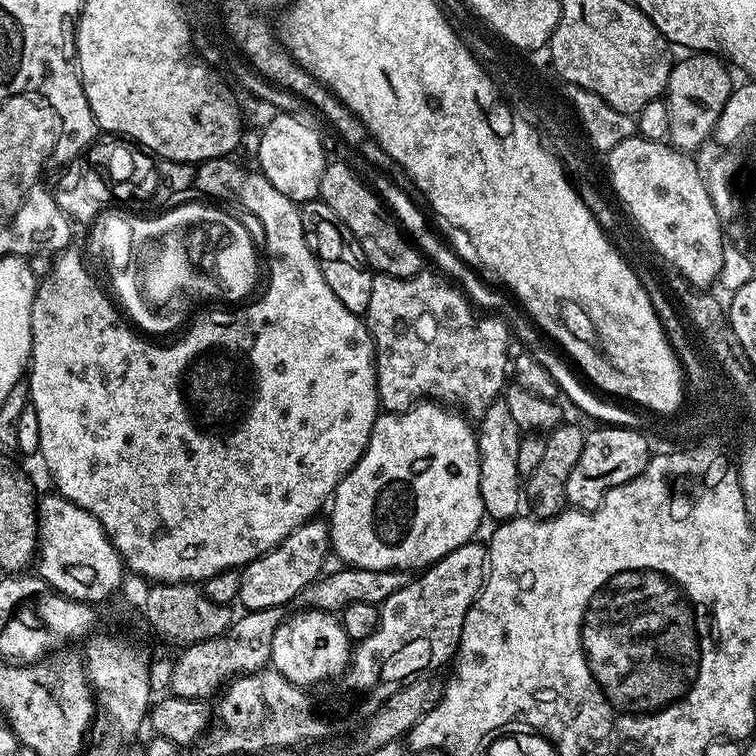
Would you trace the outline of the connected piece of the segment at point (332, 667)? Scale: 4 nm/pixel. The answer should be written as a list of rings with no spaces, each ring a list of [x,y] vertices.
[[[296,610],[285,615],[274,630],[271,667],[290,682],[301,686],[320,686],[332,682],[348,667],[354,651],[353,641],[342,630],[339,619],[330,612]]]

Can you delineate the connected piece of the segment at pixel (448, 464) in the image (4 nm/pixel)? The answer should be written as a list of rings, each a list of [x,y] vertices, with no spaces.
[[[421,402],[408,409],[407,412],[395,414],[381,414],[376,417],[374,430],[370,434],[370,442],[362,454],[362,458],[342,478],[342,482],[332,493],[330,509],[330,548],[335,555],[342,557],[345,565],[353,568],[365,568],[366,570],[423,570],[430,564],[437,564],[442,557],[458,550],[458,546],[469,543],[472,536],[480,528],[480,523],[486,520],[482,494],[480,493],[480,447],[476,441],[477,433],[467,424],[459,411],[449,410],[440,402]]]

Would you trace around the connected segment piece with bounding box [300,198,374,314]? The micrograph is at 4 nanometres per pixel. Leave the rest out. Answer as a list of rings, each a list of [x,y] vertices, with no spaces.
[[[319,198],[307,200],[300,208],[300,217],[305,229],[314,230],[317,234],[318,246],[314,251],[320,262],[322,274],[326,278],[326,286],[330,286],[330,290],[334,290],[338,302],[342,302],[342,306],[346,306],[346,310],[357,314],[367,313],[374,272],[366,263],[364,251],[358,246],[354,234],[350,234],[346,222],[342,222],[338,218],[338,214],[334,214],[334,210],[330,210],[330,206],[326,206]]]

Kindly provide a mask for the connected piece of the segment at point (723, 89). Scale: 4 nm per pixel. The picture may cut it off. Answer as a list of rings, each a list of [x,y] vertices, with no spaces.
[[[688,54],[685,56],[688,56],[685,60],[677,59],[673,63],[666,89],[666,103],[670,110],[670,130],[667,139],[672,147],[692,154],[695,153],[695,148],[700,148],[707,140],[713,139],[718,114],[722,114],[722,106],[726,106],[726,102],[730,98],[734,81],[732,81],[731,74],[728,73],[729,65],[721,57],[715,54]]]

